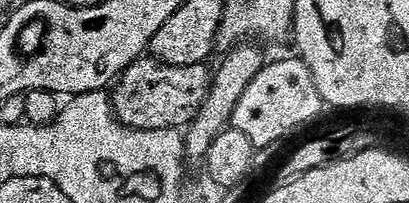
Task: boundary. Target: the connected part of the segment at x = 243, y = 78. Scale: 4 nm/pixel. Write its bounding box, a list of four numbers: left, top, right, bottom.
[183,44,266,163]

